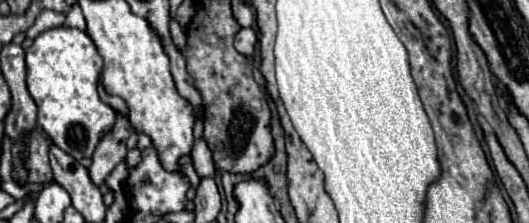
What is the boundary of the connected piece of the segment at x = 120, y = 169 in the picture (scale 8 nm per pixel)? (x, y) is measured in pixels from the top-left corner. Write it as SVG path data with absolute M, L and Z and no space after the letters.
M124 159L120 165L116 165L116 169L107 178L106 184L113 192L120 191L123 189L126 177L128 177L128 163Z

